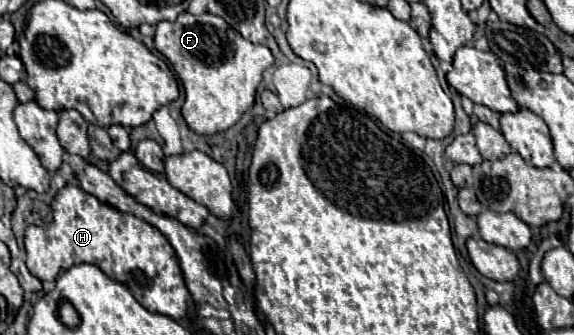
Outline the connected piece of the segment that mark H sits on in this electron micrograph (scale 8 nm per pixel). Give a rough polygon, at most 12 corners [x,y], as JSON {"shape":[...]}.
{"shape":[[75,183],[24,234],[37,279],[93,263],[147,311],[187,313],[157,227]]}

